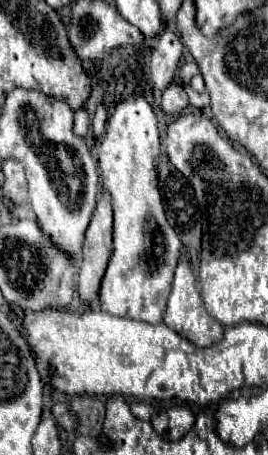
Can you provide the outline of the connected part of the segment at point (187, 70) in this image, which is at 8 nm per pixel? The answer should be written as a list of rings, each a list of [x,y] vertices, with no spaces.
[[[187,60],[187,62],[181,64],[181,68],[179,68],[179,84],[189,84],[191,76],[197,74],[197,72],[199,72],[199,68],[197,68],[195,60]]]

